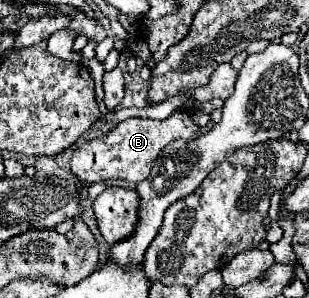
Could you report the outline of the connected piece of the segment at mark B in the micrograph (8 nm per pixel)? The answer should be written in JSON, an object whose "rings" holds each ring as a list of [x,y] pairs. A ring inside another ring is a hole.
{"rings":[[[175,111],[171,117],[157,121],[145,117],[131,117],[121,121],[115,129],[97,137],[93,141],[83,143],[73,151],[71,157],[71,171],[77,179],[95,183],[107,179],[123,179],[129,183],[139,183],[149,177],[149,171],[159,155],[159,151],[175,141],[175,139],[193,139],[197,135],[197,125],[191,121],[191,115],[185,111]]]}

